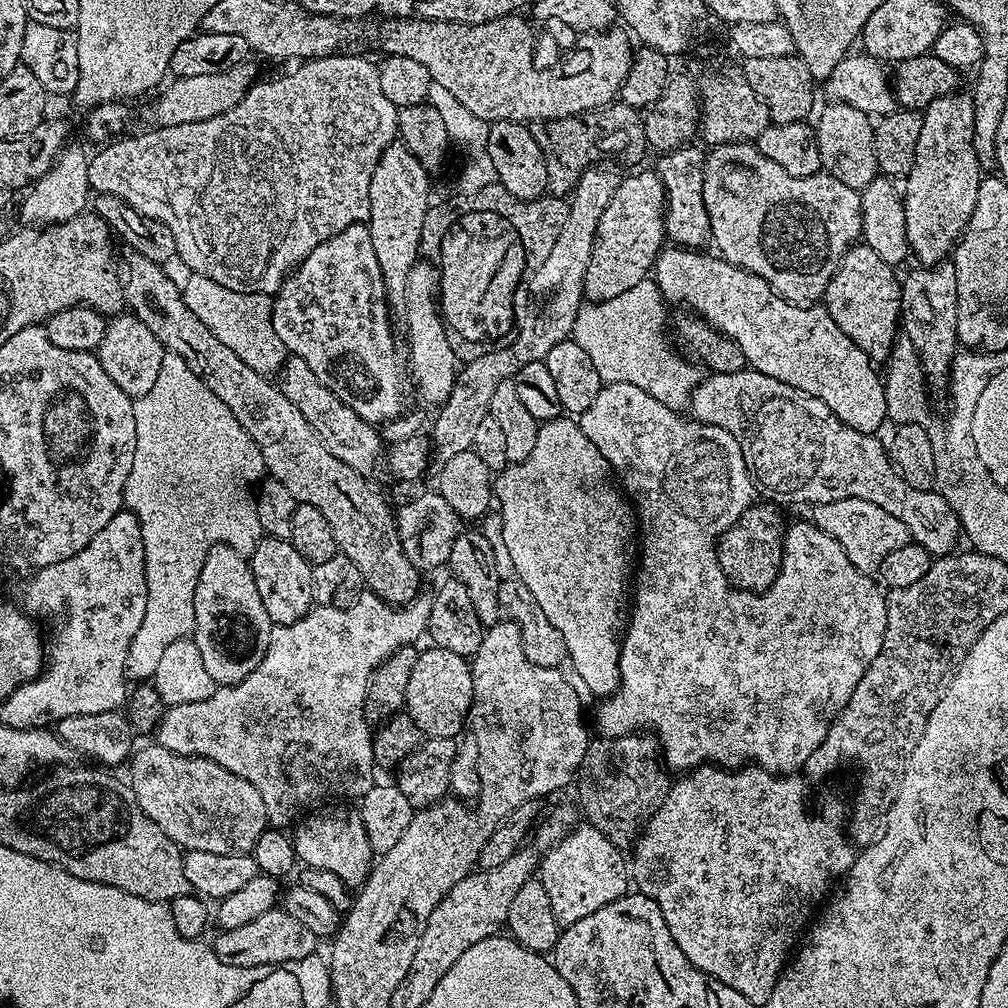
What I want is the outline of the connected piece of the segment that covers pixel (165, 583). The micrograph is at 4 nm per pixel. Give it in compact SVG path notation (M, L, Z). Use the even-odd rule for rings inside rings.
M165 351L162 358L162 366L155 379L154 386L146 394L134 400L134 422L136 423L136 449L134 450L134 466L130 466L130 478L126 478L124 487L124 508L136 515L142 526L142 546L146 558L146 580L148 582L148 597L146 598L146 618L142 618L142 626L138 626L138 634L134 634L134 642L130 642L130 654L126 656L126 673L133 681L148 682L158 670L158 661L166 651L170 642L191 637L196 623L194 622L194 590L200 581L200 571L206 562L206 556L216 544L225 544L244 556L251 557L256 549L256 543L262 539L260 523L258 522L258 510L254 489L259 485L266 469L262 462L262 454L258 446L246 434L244 427L230 414L230 410L220 399L212 393L194 370L178 354Z

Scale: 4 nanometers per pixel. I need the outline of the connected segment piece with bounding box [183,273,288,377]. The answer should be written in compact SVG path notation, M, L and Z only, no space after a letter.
M193 273L183 294L186 306L190 307L190 310L197 315L200 321L206 323L206 326L210 328L216 337L226 342L238 354L238 358L242 358L242 362L246 362L246 366L250 366L250 370L258 370L262 375L271 377L273 374L279 373L280 369L283 368L288 351L280 337L278 337L278 332L274 330L272 318L273 299L269 293L232 291L226 286L217 284L213 279L206 278L205 275Z

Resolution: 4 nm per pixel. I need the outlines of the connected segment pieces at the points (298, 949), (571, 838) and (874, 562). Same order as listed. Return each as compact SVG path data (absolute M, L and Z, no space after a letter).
M280 906L270 909L259 918L254 918L254 922L246 922L246 926L234 926L234 930L223 930L219 935L220 937L210 944L216 957L230 966L243 968L298 962L313 955L318 944L318 937L303 922L290 918L290 914L286 914Z
M580 822L572 831L543 853L538 869L538 879L546 886L546 895L550 898L550 910L554 910L554 918L562 926L567 926L586 918L586 914L594 914L594 910L602 910L610 902L625 895L630 888L630 864L623 856L621 845L610 842L606 834L598 831L593 824Z
M842 498L838 502L818 504L811 512L811 523L830 534L830 538L834 538L838 546L842 546L850 562L854 562L860 572L879 573L882 560L892 550L898 550L910 542L906 526L902 526L902 522L894 518L894 514L886 514L882 506L874 506L874 502L866 502L862 498Z

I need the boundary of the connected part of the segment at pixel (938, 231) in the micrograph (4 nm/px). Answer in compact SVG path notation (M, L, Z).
M960 95L943 96L923 109L922 135L918 137L918 150L914 150L914 166L910 166L902 184L908 246L911 255L917 256L920 259L917 261L924 266L939 264L941 260L951 257L964 235L970 216L974 214L974 202L978 202L982 169L978 154L974 154L974 100L973 97Z

